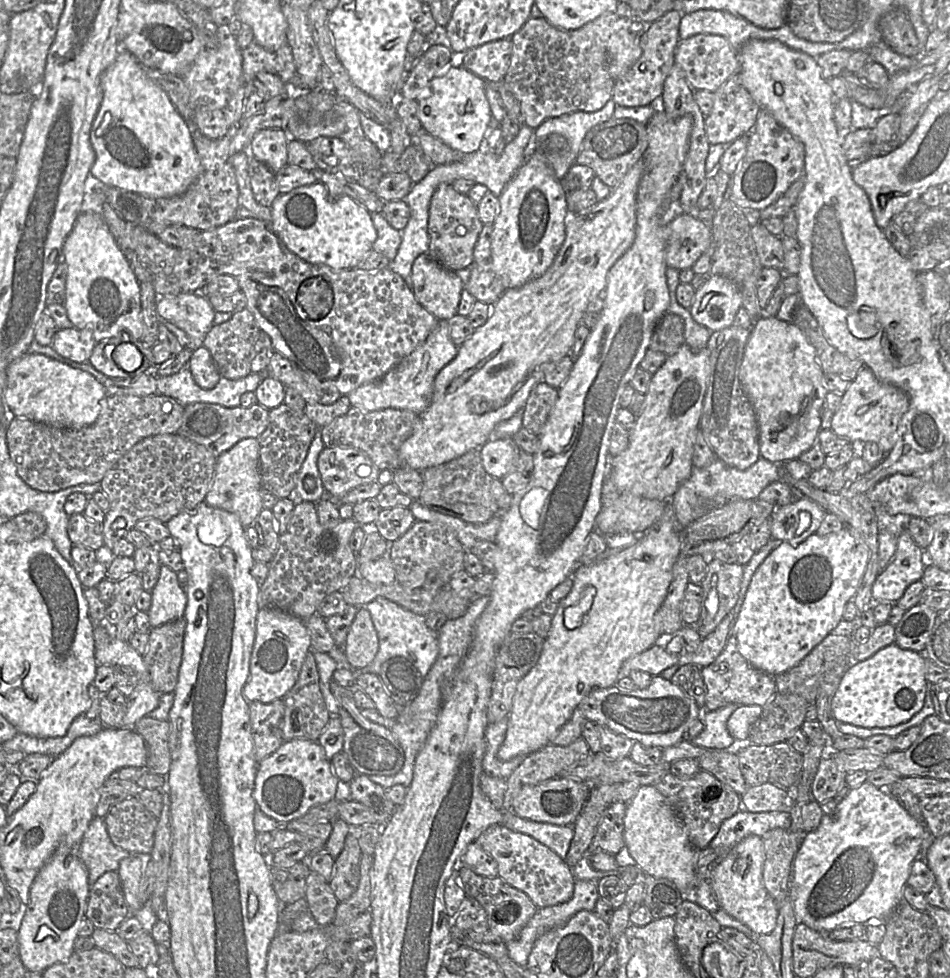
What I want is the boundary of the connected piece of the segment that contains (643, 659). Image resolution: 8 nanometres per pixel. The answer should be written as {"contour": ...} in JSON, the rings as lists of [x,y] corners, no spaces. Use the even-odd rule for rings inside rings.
{"contour":[[[660,641],[646,651],[628,658],[621,666],[617,679],[629,677],[631,671],[638,670],[659,676],[665,669],[679,663],[679,656],[668,653]]]}

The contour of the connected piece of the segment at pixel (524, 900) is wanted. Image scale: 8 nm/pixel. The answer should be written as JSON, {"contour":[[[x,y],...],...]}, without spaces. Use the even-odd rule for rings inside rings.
{"contour":[[[459,866],[458,873],[465,897],[476,900],[483,908],[487,929],[496,939],[493,943],[507,944],[513,941],[538,911],[538,908],[524,893],[509,886],[498,876],[496,878],[481,877],[463,866]]]}

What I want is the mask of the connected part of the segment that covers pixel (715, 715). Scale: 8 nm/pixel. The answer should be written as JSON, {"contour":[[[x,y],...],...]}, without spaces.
{"contour":[[[730,703],[715,711],[702,709],[703,731],[691,743],[706,749],[734,749],[737,741],[727,729],[727,722],[739,705]]]}

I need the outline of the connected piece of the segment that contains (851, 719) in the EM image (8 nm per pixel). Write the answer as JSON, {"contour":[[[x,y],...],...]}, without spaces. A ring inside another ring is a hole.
{"contour":[[[890,644],[847,669],[832,700],[838,722],[865,728],[886,728],[909,721],[923,707],[927,689],[924,653]]]}

